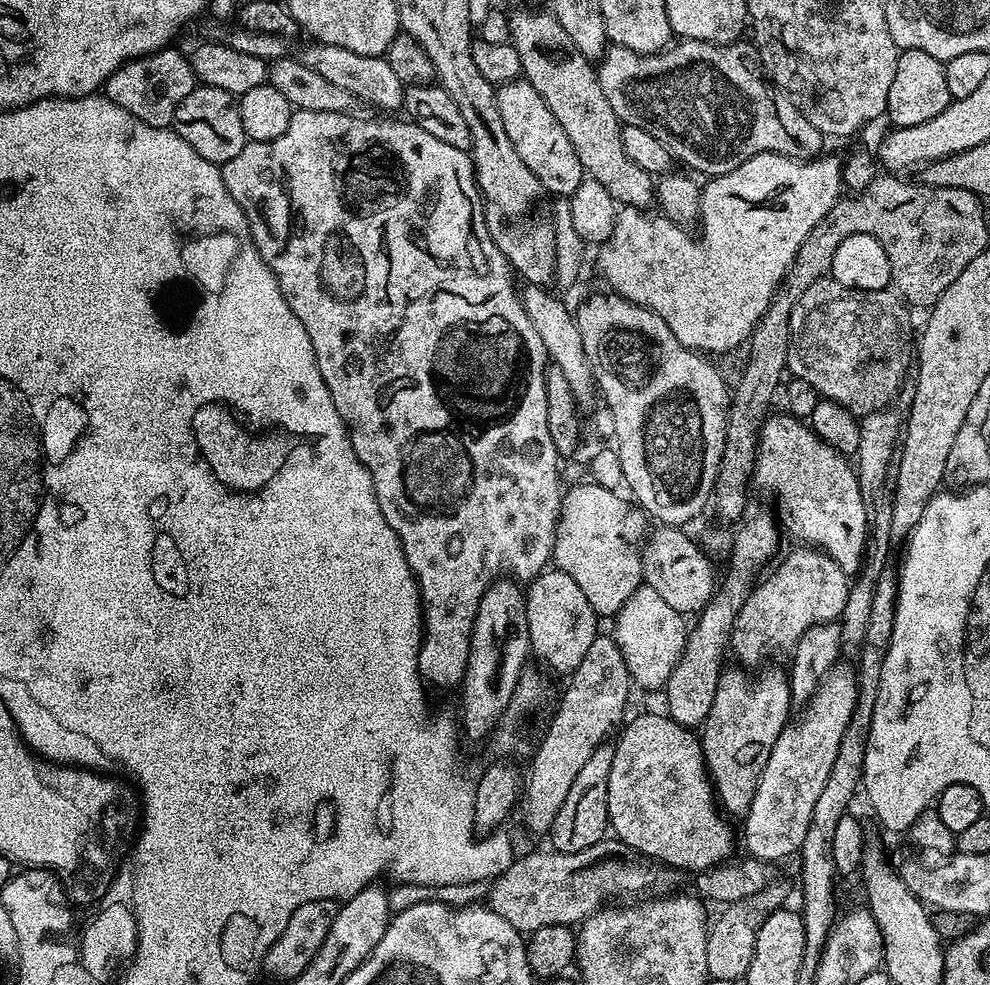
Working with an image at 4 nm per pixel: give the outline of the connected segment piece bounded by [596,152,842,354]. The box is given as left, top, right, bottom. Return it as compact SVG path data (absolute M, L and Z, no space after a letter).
M763 152L746 162L742 162L742 166L738 166L726 174L711 177L707 181L708 185L705 183L700 193L698 228L704 231L700 236L700 241L691 240L684 233L687 231L681 225L670 222L663 214L647 216L646 213L639 212L636 208L621 207L611 221L611 224L613 223L612 233L605 238L604 245L600 248L600 257L596 260L601 274L604 275L605 282L609 284L607 287L615 295L620 296L621 299L628 300L629 303L637 304L643 308L649 308L654 314L658 314L662 318L662 322L666 322L666 326L670 326L674 338L678 338L678 342L682 342L682 346L699 350L704 354L712 354L708 352L732 352L739 344L740 347L747 345L757 322L766 314L776 289L780 287L780 283L786 278L786 274L790 270L790 266L794 262L802 242L806 242L810 230L814 230L814 226L818 226L818 222L822 222L822 218L826 218L826 214L834 207L836 201L841 199L842 160L839 155L837 157L828 155L821 154L810 160L794 160L790 156L779 156L773 152Z

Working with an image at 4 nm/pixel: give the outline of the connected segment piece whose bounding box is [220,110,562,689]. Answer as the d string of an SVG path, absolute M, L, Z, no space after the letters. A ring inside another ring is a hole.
M314 110L293 111L290 118L290 126L286 126L286 134L282 134L273 140L254 140L245 144L244 148L230 162L226 162L220 168L222 178L226 182L226 190L230 190L228 199L236 203L237 208L244 211L244 217L248 223L248 229L252 235L254 246L258 254L270 266L270 270L276 275L276 281L280 283L282 294L294 310L298 322L306 326L306 334L310 334L310 342L314 346L314 354L318 362L318 370L322 370L322 382L326 382L326 390L330 390L330 398L334 398L334 410L342 418L342 422L348 427L348 437L354 446L354 454L366 466L370 478L374 482L374 490L378 498L378 506L390 522L390 526L398 534L402 542L402 550L406 554L406 562L410 566L412 575L416 577L416 585L420 587L420 602L424 610L424 635L420 642L420 653L418 654L418 666L421 677L429 685L436 688L452 688L464 679L464 671L468 669L468 651L470 650L470 638L472 637L472 620L478 610L478 602L486 590L492 585L493 580L507 574L520 582L530 582L538 573L549 567L552 558L552 546L556 537L556 519L560 516L560 501L562 499L562 487L560 480L556 477L556 463L558 457L554 450L554 442L550 442L550 430L546 427L546 386L544 385L544 374L550 363L548 352L542 346L542 338L538 338L538 330L534 330L534 322L526 318L526 310L522 306L517 289L512 289L513 273L510 265L504 259L504 255L498 252L492 241L488 238L488 227L484 224L484 202L480 195L480 187L476 185L476 167L472 165L472 158L468 152L458 150L454 146L446 146L446 142L438 142L434 134L426 134L418 125L401 118L380 118L384 120L367 120L364 116L356 116L347 112L315 112ZM326 230L338 230L340 232L340 246L334 248L322 248Z

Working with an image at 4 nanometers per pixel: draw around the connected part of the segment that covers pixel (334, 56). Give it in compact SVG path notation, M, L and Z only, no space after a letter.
M308 42L298 58L302 66L310 66L322 78L327 78L331 84L339 86L341 90L350 90L361 105L369 104L372 108L381 108L381 113L396 114L404 106L405 84L400 81L398 74L390 70L390 66L384 56L367 56L366 54L354 54L354 50L345 50L342 46Z

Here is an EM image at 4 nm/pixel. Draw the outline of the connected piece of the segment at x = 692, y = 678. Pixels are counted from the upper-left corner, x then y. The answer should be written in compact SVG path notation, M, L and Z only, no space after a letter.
M760 512L753 520L745 519L739 525L740 529L735 529L733 550L726 561L728 573L725 576L723 573L709 604L695 617L696 625L693 623L689 627L688 642L684 647L684 653L680 655L680 661L674 666L667 684L662 689L664 700L668 703L666 715L674 722L681 724L683 728L699 729L710 714L710 706L714 706L714 690L718 690L722 671L720 663L724 660L724 652L726 656L732 627L738 618L738 610L742 610L746 598L752 593L761 575L759 574L760 567L775 554L776 547L780 544L781 529L777 521L771 515L769 516Z

